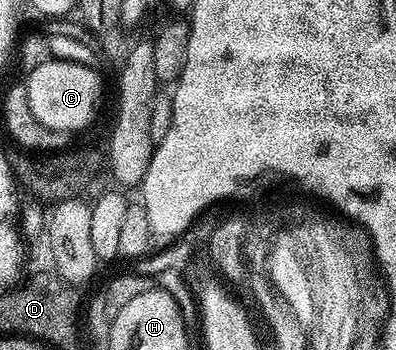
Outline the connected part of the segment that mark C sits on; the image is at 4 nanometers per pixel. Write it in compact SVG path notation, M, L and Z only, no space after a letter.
M52 59L39 67L28 70L27 77L29 78L24 84L27 87L27 99L31 99L31 112L35 114L35 119L39 119L43 127L51 127L55 131L67 131L70 135L77 135L80 129L87 128L97 113L97 100L101 97L101 81L97 75L99 75L97 69L86 65Z

